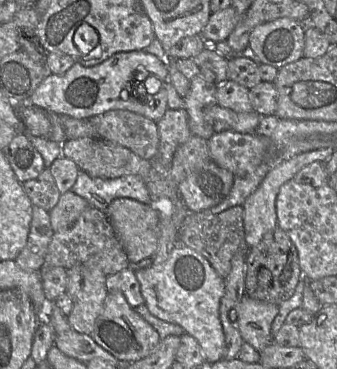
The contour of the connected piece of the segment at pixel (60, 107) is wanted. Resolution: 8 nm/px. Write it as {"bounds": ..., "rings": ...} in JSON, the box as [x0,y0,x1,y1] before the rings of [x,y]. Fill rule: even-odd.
{"bounds":[29,51,171,122],"rings":[[[146,51],[118,52],[94,66],[85,66],[75,61],[63,75],[49,73],[32,93],[29,101],[49,112],[76,119],[90,118],[109,110],[129,110],[157,122],[168,109],[167,91],[162,88],[153,96],[140,92],[143,97],[139,99],[135,87],[150,76],[155,76],[164,83],[171,83],[168,66],[156,55]]]}

